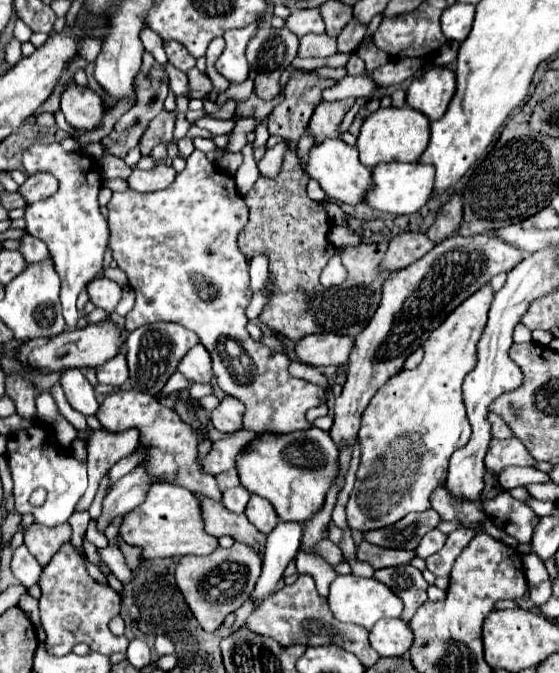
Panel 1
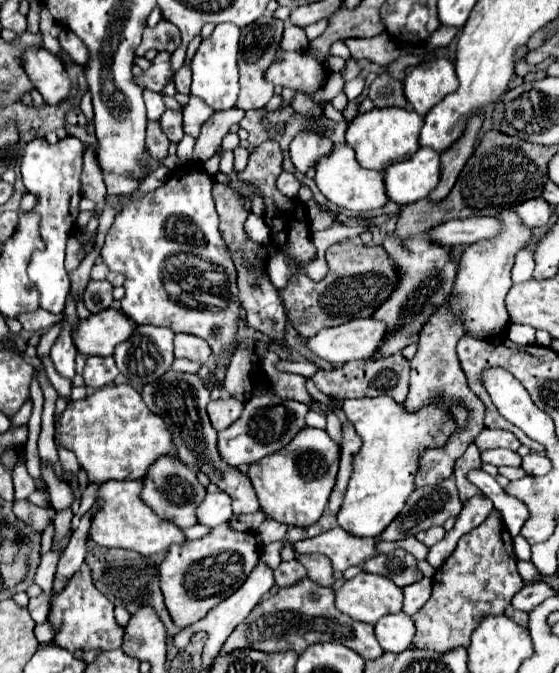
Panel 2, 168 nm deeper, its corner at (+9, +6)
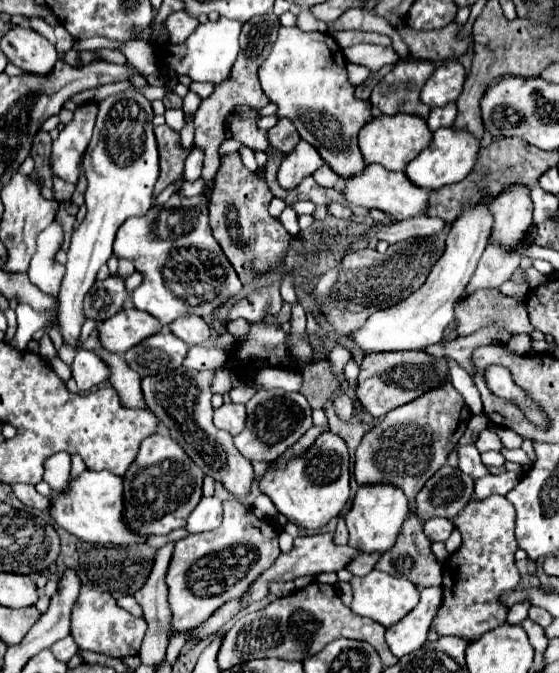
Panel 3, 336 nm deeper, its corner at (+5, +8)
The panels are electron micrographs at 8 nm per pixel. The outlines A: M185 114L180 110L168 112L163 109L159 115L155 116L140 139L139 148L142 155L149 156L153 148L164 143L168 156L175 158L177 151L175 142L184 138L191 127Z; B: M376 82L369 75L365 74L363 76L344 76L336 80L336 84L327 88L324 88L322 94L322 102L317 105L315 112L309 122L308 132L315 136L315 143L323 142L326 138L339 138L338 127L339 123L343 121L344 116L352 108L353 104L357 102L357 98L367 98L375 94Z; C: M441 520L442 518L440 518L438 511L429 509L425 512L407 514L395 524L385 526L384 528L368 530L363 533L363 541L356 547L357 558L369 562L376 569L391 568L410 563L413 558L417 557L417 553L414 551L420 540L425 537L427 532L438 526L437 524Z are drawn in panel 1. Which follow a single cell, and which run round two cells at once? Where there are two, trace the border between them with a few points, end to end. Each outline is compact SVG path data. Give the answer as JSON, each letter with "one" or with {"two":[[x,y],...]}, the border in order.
{"A":{"two":[[176,112],[172,132],[172,140],[174,142]]},"B":{"two":[[355,99],[353,97],[344,97],[334,100],[323,100]]},"C":{"two":[[363,541],[382,547],[414,550]]}}

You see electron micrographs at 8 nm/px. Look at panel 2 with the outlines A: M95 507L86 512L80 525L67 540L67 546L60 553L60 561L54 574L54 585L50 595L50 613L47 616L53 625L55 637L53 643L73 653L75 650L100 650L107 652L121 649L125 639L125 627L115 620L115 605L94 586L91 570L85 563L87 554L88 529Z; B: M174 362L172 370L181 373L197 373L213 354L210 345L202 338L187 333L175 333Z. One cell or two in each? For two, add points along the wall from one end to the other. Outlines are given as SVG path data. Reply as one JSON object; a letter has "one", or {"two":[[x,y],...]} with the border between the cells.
{"A":{"two":[[84,563],[60,591],[52,592]]},"B":{"two":[[175,359],[184,357],[197,360],[202,364]]}}

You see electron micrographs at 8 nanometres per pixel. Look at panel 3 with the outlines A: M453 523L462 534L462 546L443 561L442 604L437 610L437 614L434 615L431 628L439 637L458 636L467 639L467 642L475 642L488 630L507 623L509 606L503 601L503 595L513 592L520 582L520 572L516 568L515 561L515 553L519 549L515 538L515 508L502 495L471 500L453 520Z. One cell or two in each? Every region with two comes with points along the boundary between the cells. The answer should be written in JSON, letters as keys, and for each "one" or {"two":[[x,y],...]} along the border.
{"A":"one"}

